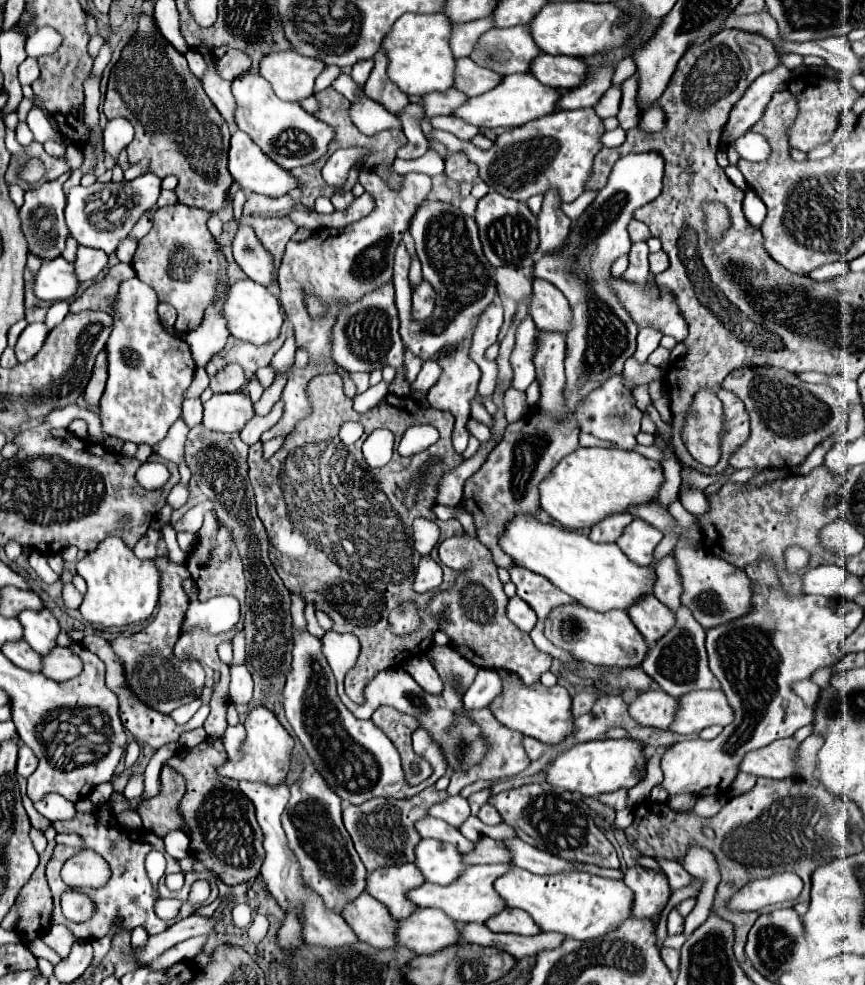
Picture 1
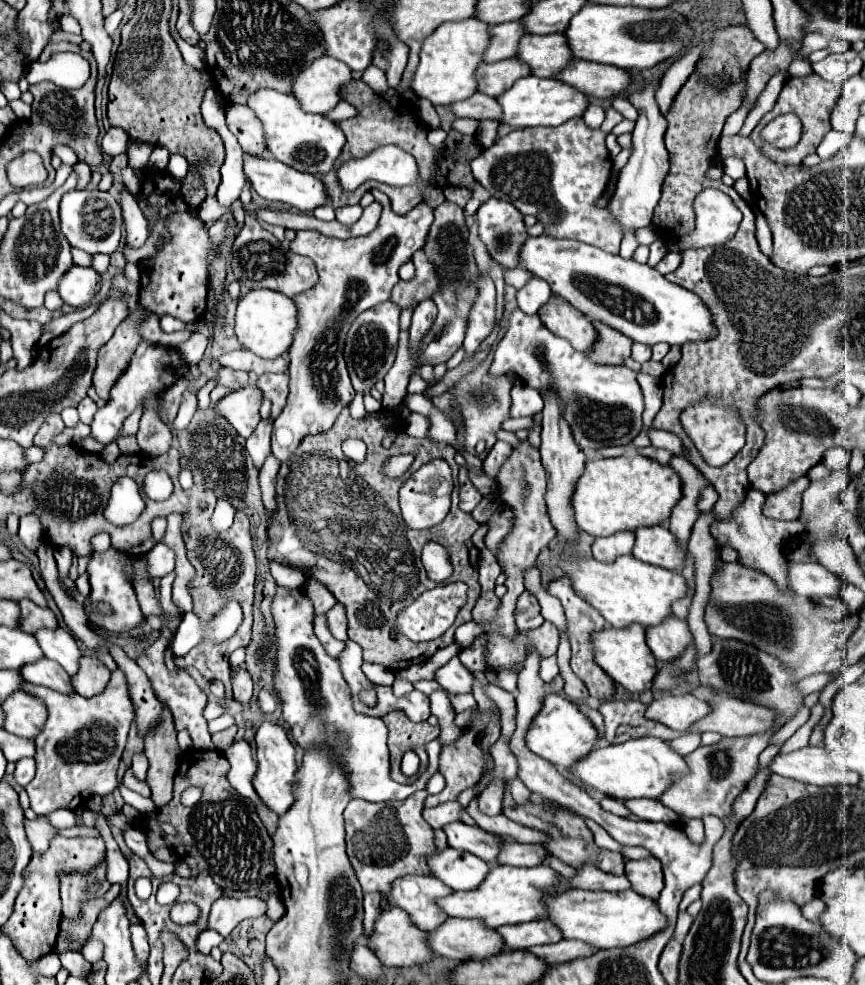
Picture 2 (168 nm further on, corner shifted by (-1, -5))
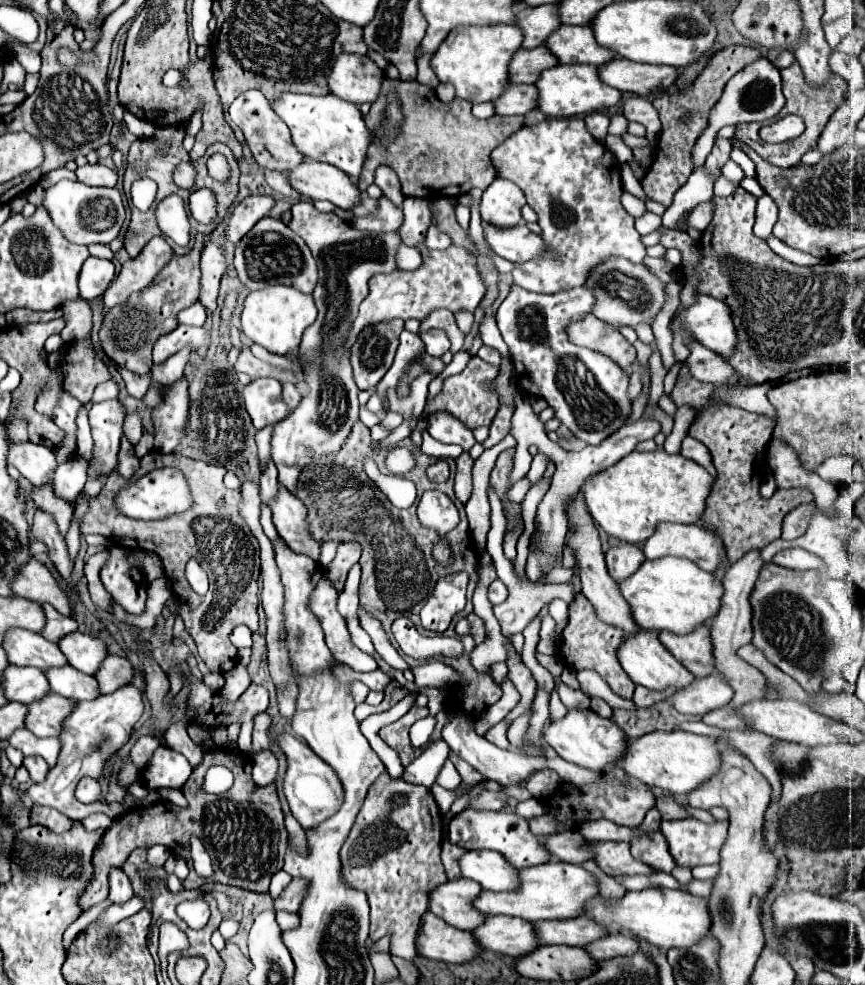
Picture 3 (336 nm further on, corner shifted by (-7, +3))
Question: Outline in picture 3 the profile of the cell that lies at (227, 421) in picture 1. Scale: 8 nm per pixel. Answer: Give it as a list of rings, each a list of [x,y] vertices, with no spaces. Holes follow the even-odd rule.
[[[258,378],[258,380],[252,380],[248,386],[244,386],[242,390],[244,406],[256,430],[268,424],[276,424],[288,416],[290,410],[286,404],[282,404],[280,392],[282,392],[282,386],[274,378]]]

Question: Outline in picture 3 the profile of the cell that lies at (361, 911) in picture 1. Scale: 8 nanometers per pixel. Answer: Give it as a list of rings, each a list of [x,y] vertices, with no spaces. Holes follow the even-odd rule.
[[[432,912],[422,914],[420,932],[416,938],[418,956],[462,964],[464,960],[472,960],[480,948],[474,944],[474,938],[466,930],[458,930]]]

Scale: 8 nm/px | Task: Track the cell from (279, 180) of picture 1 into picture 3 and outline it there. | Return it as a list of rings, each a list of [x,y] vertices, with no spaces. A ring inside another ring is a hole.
[[[304,160],[286,172],[288,184],[312,200],[328,200],[342,210],[360,204],[360,190],[342,170],[314,160]]]

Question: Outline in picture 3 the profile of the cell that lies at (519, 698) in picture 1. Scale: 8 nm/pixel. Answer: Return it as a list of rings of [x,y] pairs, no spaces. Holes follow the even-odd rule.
[[[568,708],[568,714],[558,720],[550,720],[550,724],[542,732],[548,746],[556,750],[558,756],[564,760],[602,772],[604,766],[614,764],[626,750],[626,736],[624,732],[608,718],[598,716],[594,710],[584,708]]]

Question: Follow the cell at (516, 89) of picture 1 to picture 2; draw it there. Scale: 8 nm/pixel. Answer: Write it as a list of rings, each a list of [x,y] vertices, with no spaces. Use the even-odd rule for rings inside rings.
[[[526,76],[514,82],[514,86],[498,98],[502,106],[502,122],[514,128],[528,128],[528,126],[560,126],[570,118],[580,118],[588,108],[588,98],[580,90],[568,86],[562,80],[550,78],[536,78]]]

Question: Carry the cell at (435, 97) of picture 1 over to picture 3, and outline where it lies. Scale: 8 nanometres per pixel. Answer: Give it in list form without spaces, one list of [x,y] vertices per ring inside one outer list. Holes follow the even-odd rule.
[[[508,84],[496,100],[492,100],[496,114],[512,116],[526,114],[536,108],[536,86],[534,84]]]

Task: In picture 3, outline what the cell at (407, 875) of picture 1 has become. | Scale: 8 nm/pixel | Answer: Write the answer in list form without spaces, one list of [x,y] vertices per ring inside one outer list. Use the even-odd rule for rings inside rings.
[[[468,878],[448,880],[428,892],[428,910],[454,928],[472,930],[484,920],[484,914],[472,906],[480,890],[480,884]]]

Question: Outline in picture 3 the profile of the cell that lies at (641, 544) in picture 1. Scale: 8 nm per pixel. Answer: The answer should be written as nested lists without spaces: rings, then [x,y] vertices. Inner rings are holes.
[[[658,524],[654,536],[644,542],[644,556],[650,560],[678,556],[692,560],[706,572],[714,572],[720,564],[722,542],[696,524]]]

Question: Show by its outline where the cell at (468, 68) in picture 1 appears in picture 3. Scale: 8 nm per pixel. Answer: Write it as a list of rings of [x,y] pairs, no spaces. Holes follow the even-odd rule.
[[[538,46],[534,50],[518,50],[508,68],[508,78],[514,84],[534,84],[542,70],[556,66],[554,56],[546,46]]]

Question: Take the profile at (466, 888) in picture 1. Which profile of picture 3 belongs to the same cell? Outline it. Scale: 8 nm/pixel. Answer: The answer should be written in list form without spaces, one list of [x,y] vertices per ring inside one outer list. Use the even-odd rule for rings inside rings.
[[[548,860],[538,866],[520,868],[518,880],[520,880],[520,886],[512,892],[482,890],[480,896],[472,902],[474,908],[484,914],[506,914],[506,916],[528,920],[528,922],[564,920],[564,918],[580,916],[584,902],[598,894],[596,880],[590,872],[586,872],[582,866],[574,866],[574,864],[566,864],[558,860]]]

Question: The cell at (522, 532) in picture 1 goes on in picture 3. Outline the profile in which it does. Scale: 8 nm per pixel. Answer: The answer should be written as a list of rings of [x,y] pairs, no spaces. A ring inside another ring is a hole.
[[[674,556],[644,560],[632,576],[618,582],[618,588],[630,606],[634,622],[640,628],[652,628],[658,632],[670,630],[676,634],[688,634],[698,624],[714,618],[720,610],[720,598],[724,594],[722,584],[710,572],[700,570],[690,560]]]

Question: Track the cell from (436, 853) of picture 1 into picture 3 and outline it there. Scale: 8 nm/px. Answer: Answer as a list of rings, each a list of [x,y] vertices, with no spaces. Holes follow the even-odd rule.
[[[478,850],[464,852],[460,872],[464,878],[478,882],[486,890],[514,890],[518,886],[518,870],[510,866],[498,852]]]

